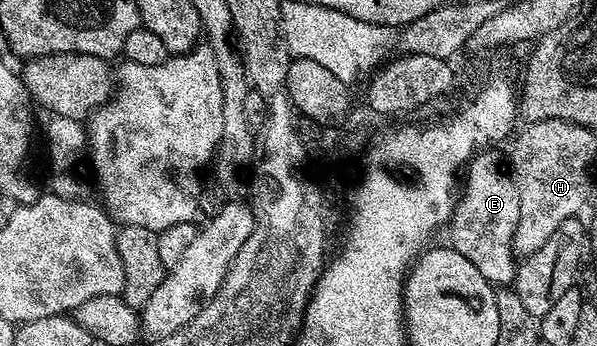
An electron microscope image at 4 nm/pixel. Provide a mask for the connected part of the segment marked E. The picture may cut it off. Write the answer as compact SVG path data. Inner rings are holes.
M484 149L476 153L465 170L465 184L461 186L457 203L453 208L453 224L459 227L459 253L477 266L478 272L495 286L510 285L515 279L515 260L506 249L510 245L511 236L520 214L520 203L517 199L515 182L505 173L501 166L498 149ZM498 244L504 250L487 250Z

